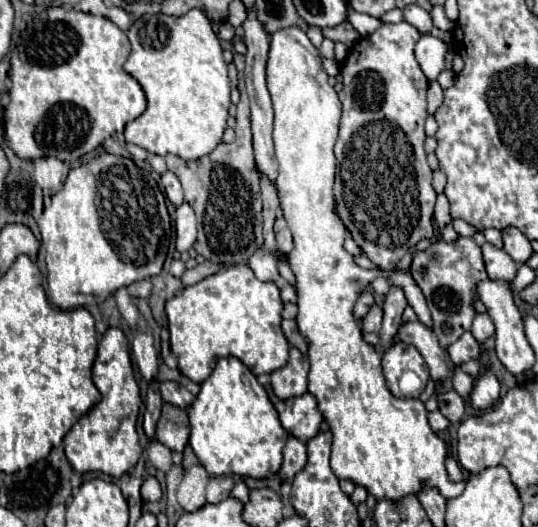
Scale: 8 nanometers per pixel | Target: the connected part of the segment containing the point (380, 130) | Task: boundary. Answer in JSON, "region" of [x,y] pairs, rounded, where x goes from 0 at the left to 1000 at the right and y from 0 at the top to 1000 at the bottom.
{"region":[[[743,40],[743,44],[717,44],[710,47],[699,63],[691,63],[691,82],[688,70],[673,70],[662,85],[651,89],[651,101],[643,108],[643,116],[636,120],[636,157],[639,169],[632,176],[632,192],[636,192],[636,230],[632,230],[632,260],[625,268],[621,279],[621,294],[625,294],[625,347],[621,347],[621,378],[632,400],[632,412],[639,419],[639,427],[651,435],[654,454],[665,461],[665,469],[684,484],[688,495],[695,495],[706,510],[721,510],[721,514],[736,514],[740,495],[747,491],[747,484],[758,476],[758,469],[766,469],[770,461],[777,461],[781,454],[799,454],[803,450],[803,400],[807,400],[807,381],[810,381],[810,366],[803,359],[803,321],[792,309],[792,290],[788,290],[788,226],[796,222],[796,207],[792,207],[792,169],[796,169],[796,150],[788,146],[781,123],[770,112],[770,85],[781,74],[777,55],[770,55],[762,44]]]}

